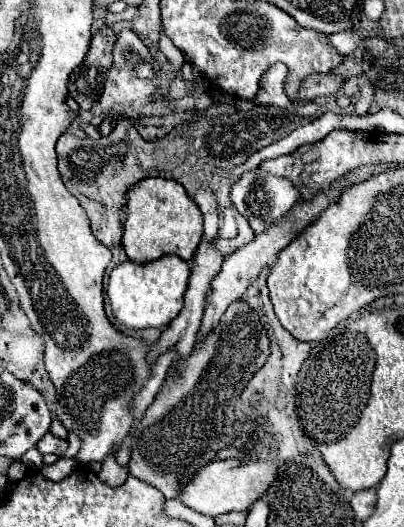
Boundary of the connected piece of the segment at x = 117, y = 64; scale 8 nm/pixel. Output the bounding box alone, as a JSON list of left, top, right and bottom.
[99,30,161,120]

